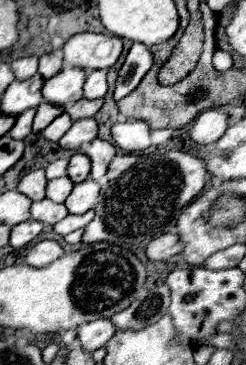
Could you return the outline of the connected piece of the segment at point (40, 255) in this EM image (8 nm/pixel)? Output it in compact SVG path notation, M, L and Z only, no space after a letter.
M40 241L28 251L26 263L32 267L46 267L62 255L64 255L64 249L56 241Z

